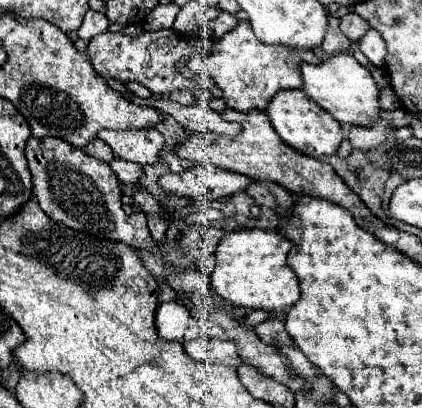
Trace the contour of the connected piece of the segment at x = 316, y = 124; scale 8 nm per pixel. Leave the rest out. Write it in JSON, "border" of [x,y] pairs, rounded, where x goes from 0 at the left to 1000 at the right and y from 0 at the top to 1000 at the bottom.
{"border":[[[718,221],[656,225],[628,275],[637,279],[637,294],[652,324],[671,338],[671,348],[680,348],[685,358],[699,358],[704,373],[713,368],[713,377],[727,377],[742,387],[794,377],[813,343],[813,319],[803,299],[789,299],[789,289],[780,289],[780,279],[770,279],[770,270],[761,270],[761,260],[751,260]]]}

